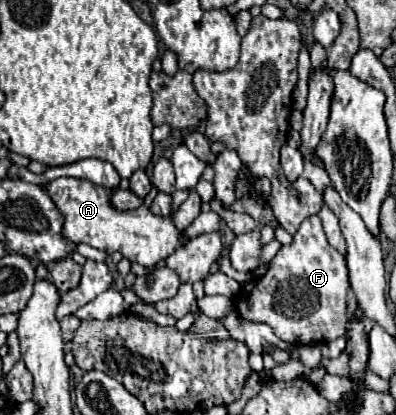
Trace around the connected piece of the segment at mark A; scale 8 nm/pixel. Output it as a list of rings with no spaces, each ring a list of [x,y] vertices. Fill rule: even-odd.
[[[58,178],[46,184],[52,200],[58,204],[60,212],[64,214],[64,236],[72,242],[84,242],[108,254],[120,252],[130,262],[138,262],[146,268],[154,268],[160,260],[166,260],[174,250],[182,248],[188,240],[182,230],[178,230],[170,216],[156,216],[150,212],[152,192],[146,196],[144,204],[130,212],[120,212],[112,208],[108,188],[98,188],[92,182],[78,180],[78,178]]]

